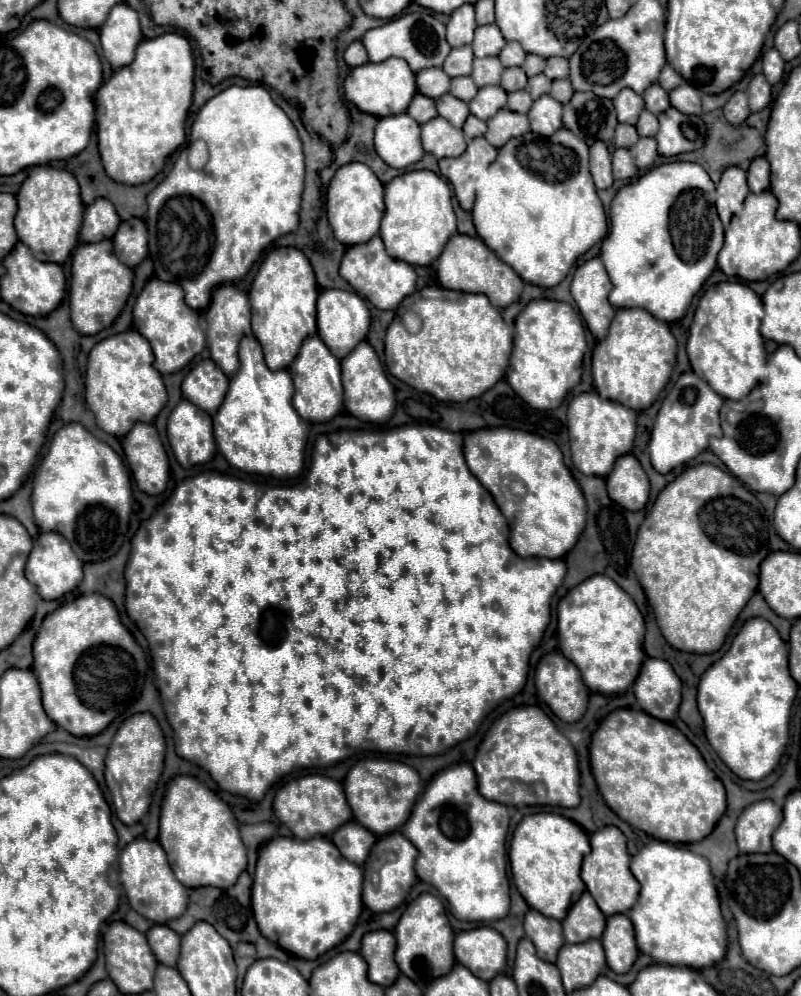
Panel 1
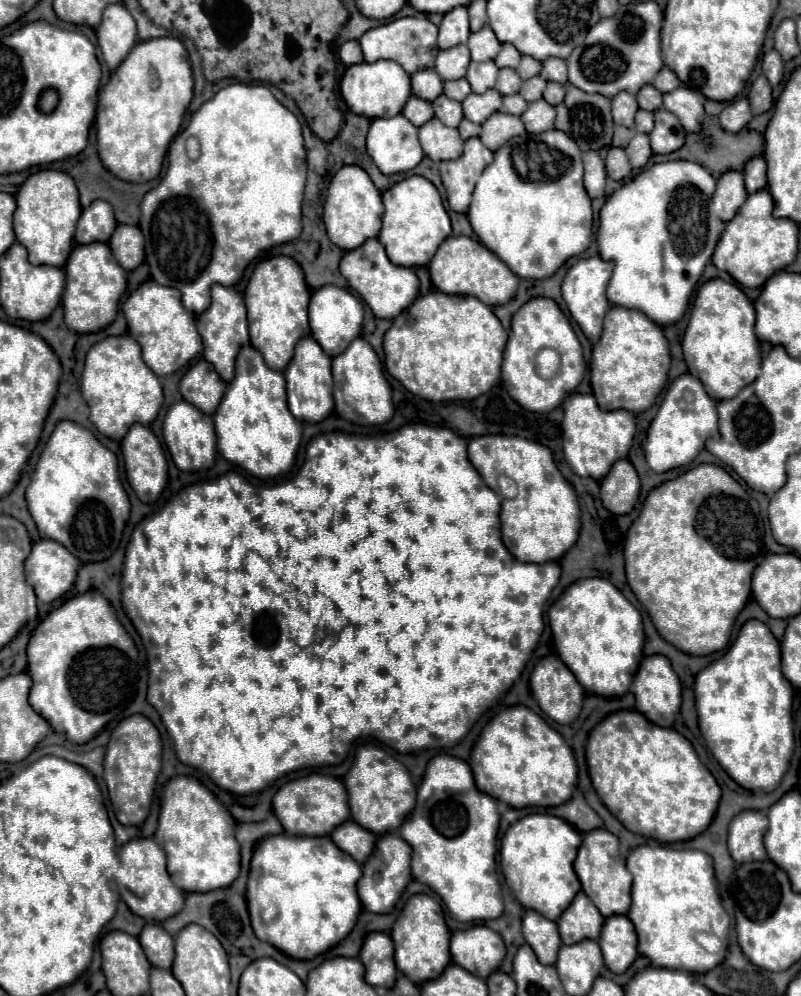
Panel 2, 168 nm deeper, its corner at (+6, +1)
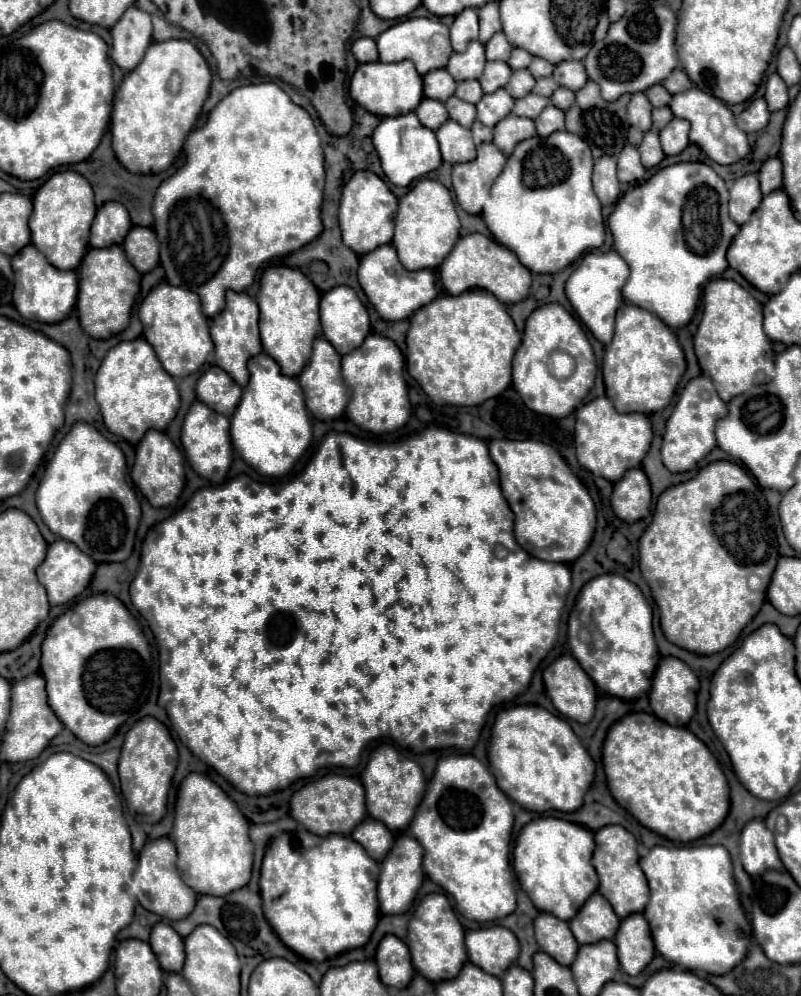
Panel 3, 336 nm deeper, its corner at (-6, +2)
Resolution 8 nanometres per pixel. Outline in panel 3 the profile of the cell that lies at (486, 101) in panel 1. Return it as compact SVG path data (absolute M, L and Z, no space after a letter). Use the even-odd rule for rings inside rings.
M500 88L500 90L480 98L480 102L476 104L478 120L492 128L492 126L496 126L496 122L500 122L502 118L506 118L512 112L512 106L514 106L514 98L504 88Z

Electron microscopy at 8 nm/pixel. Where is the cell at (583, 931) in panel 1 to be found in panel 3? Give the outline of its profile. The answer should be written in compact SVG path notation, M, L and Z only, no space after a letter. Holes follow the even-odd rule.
M598 892L588 898L588 902L580 908L578 916L570 920L570 930L578 944L592 944L600 940L608 940L616 934L620 918L614 914L612 906Z

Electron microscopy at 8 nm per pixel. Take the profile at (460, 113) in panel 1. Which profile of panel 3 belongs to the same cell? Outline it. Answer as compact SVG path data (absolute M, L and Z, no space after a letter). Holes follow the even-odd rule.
M456 96L448 98L446 110L448 110L448 114L450 114L452 120L460 122L460 124L466 126L466 128L470 128L472 122L476 120L476 106L470 104L470 102L464 102L464 100L456 98Z

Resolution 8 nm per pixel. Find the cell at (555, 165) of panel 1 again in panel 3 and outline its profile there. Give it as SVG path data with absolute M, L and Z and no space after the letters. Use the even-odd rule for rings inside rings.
M566 130L550 134L548 138L528 138L520 142L512 156L508 156L506 168L496 178L490 190L490 202L484 204L482 218L492 232L494 240L510 248L524 266L534 274L554 274L572 264L578 256L604 244L604 218L602 204L592 190L592 154L588 144Z

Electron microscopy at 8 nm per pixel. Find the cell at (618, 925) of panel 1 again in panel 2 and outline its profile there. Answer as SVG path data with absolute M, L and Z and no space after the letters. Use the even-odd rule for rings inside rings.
M626 915L608 917L598 943L604 953L604 963L612 973L624 973L638 957L636 931Z

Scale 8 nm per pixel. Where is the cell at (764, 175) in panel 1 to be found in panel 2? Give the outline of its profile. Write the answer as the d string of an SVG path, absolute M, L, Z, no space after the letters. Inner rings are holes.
M754 157L748 161L744 169L744 179L746 179L746 191L756 193L766 187L766 163L764 157Z

